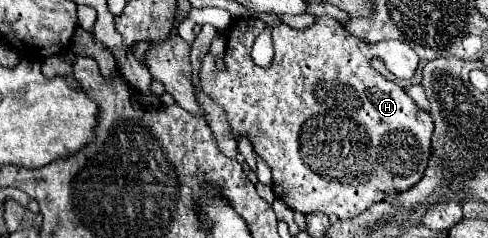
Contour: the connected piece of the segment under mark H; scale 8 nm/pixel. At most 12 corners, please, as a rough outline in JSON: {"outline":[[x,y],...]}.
{"outline":[[329,16],[233,20],[199,86],[295,212],[423,178],[433,120]]}

